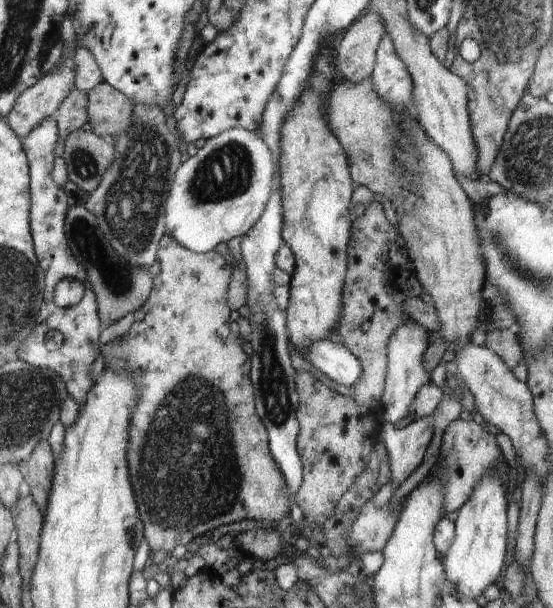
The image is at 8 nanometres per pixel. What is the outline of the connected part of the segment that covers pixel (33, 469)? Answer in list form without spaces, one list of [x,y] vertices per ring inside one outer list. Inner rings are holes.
[[[42,439],[23,464],[23,481],[28,484],[30,495],[42,514],[46,511],[52,489],[54,459],[48,439]]]

